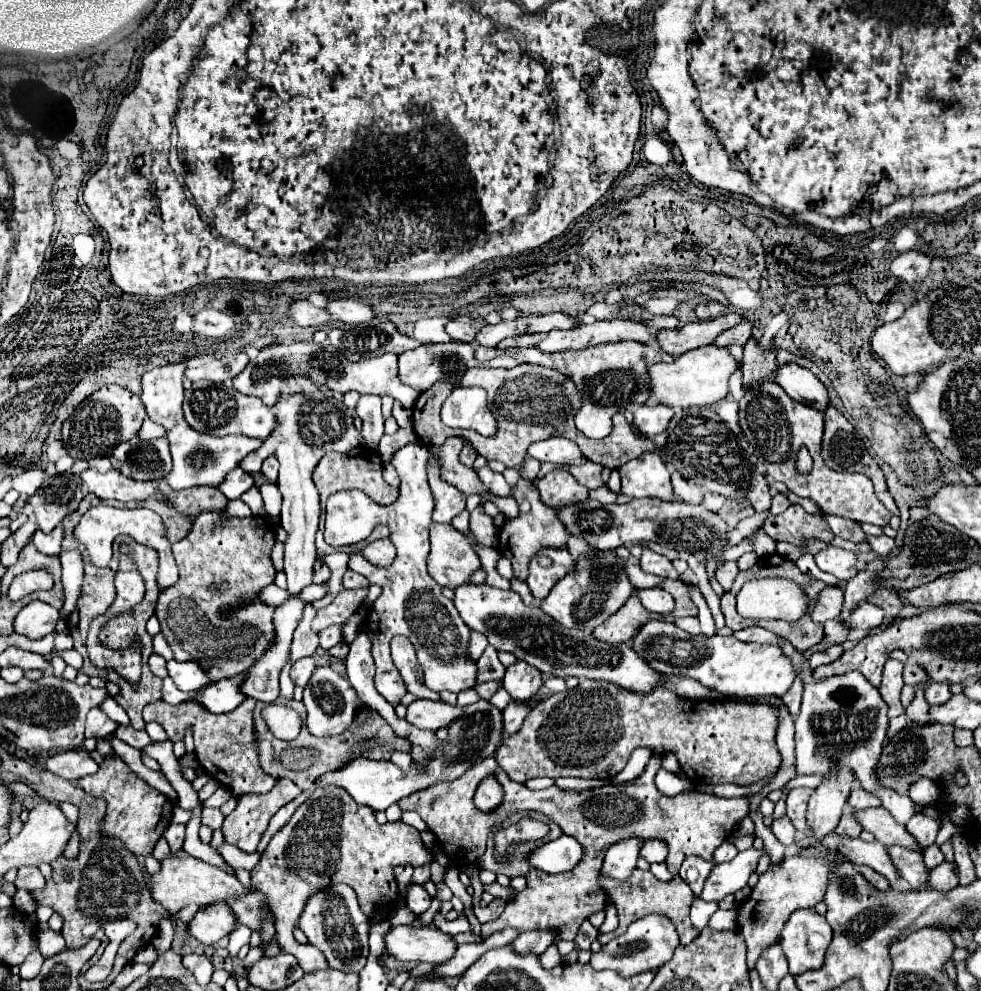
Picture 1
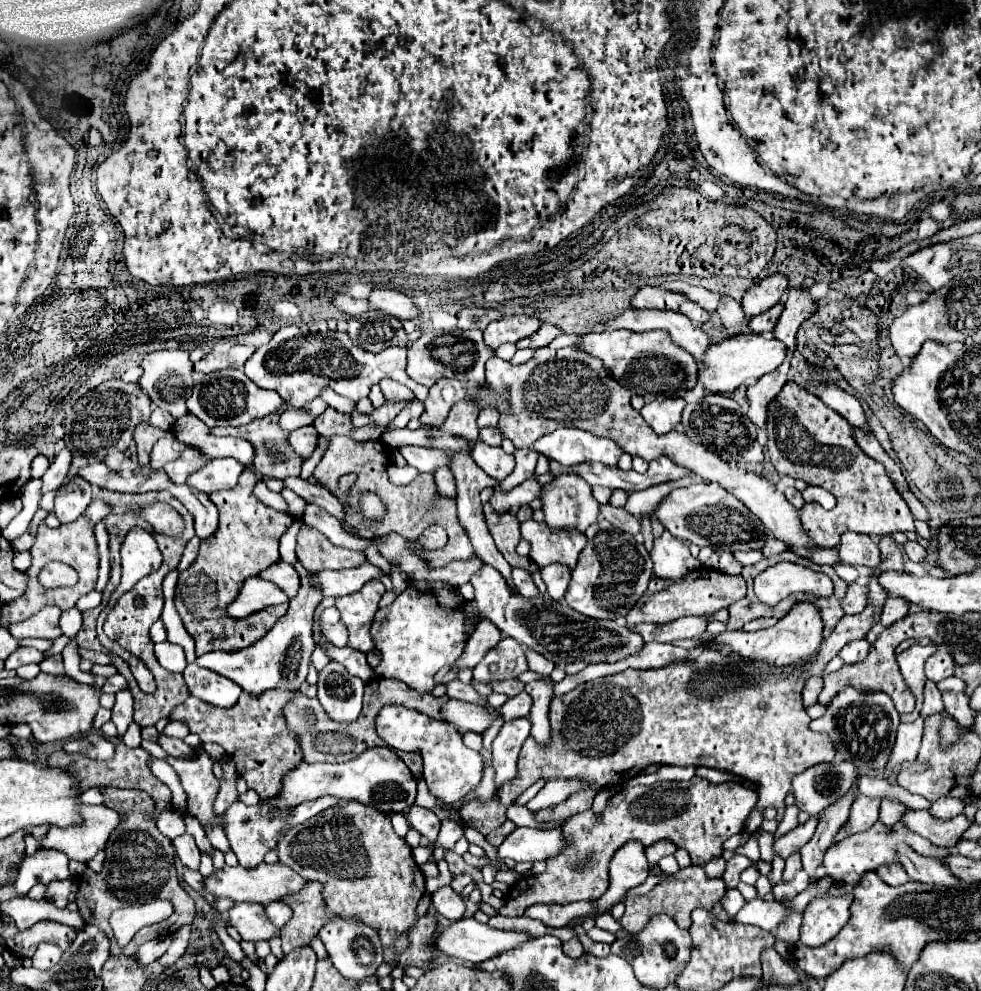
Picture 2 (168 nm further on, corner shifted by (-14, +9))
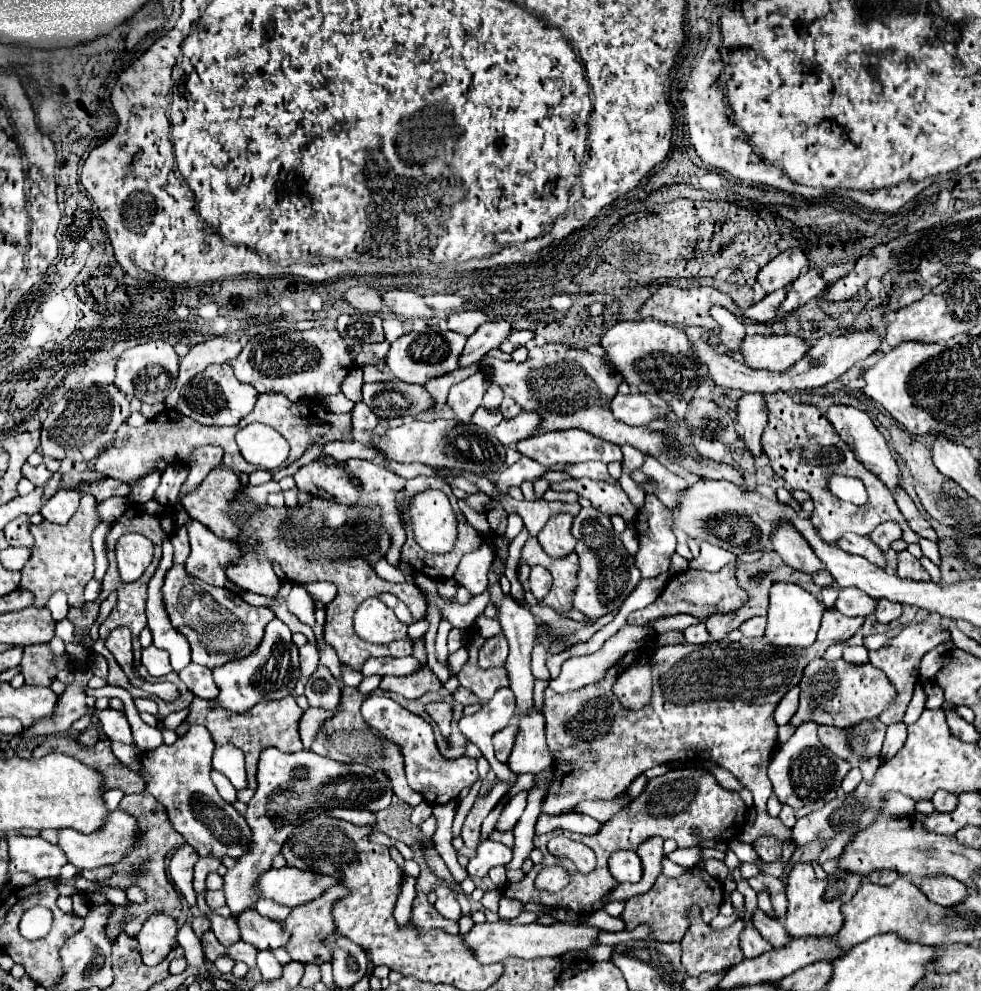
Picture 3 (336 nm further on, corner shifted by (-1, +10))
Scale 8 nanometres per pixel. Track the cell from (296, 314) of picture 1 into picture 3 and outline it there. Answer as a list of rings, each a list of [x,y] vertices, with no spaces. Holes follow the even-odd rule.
[[[353,286],[353,288],[349,288],[343,294],[343,300],[347,304],[351,304],[359,312],[377,314],[381,310],[381,298],[379,298],[377,290],[369,288],[369,286]]]

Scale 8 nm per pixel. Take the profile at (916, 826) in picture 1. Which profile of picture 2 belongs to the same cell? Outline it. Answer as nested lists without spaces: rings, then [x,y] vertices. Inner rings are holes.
[[[940,797],[938,801],[932,803],[930,807],[930,813],[936,815],[938,819],[950,819],[950,817],[956,817],[964,811],[964,801],[962,799],[954,799],[954,797]]]

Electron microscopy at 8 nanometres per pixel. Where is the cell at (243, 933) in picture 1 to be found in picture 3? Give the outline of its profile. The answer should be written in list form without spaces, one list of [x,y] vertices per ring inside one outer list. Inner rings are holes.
[[[259,900],[255,904],[255,910],[261,914],[261,916],[267,916],[271,920],[277,920],[277,922],[283,922],[287,916],[289,916],[289,908],[283,906],[283,904],[277,904],[277,902],[269,902],[269,900]]]

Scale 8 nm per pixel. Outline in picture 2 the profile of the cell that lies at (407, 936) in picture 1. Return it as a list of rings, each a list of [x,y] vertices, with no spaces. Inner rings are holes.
[[[460,919],[438,935],[436,945],[448,957],[456,957],[456,959],[462,959],[468,963],[482,963],[482,961],[494,959],[506,951],[520,947],[528,939],[532,939],[532,935],[526,931],[504,931],[504,929],[494,929],[490,925],[482,925],[476,919]]]

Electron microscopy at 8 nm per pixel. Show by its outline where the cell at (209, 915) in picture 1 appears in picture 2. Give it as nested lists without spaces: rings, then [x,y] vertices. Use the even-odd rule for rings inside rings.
[[[236,903],[228,911],[228,923],[238,929],[244,941],[270,941],[272,937],[280,935],[280,929],[270,923],[266,917],[264,905],[260,903]]]

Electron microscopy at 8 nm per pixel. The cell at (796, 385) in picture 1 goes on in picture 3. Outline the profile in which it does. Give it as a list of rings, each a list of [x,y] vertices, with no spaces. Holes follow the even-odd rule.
[[[839,404],[839,406],[831,406],[831,408],[827,410],[827,420],[833,424],[833,428],[837,430],[837,434],[839,434],[839,436],[847,442],[847,446],[853,450],[855,458],[857,458],[867,470],[871,470],[873,474],[877,474],[877,476],[885,482],[885,486],[887,486],[889,490],[893,490],[895,486],[901,484],[901,482],[899,482],[897,462],[895,462],[895,458],[891,456],[889,446],[887,446],[887,442],[885,442],[883,434],[875,428],[875,424],[871,422],[871,418],[869,418],[865,412],[861,412],[859,408],[853,408],[853,406]]]

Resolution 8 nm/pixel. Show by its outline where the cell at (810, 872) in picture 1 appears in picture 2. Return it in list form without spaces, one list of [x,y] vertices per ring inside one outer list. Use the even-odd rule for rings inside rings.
[[[876,821],[872,825],[872,829],[864,831],[864,833],[856,833],[852,837],[846,837],[844,841],[832,845],[826,855],[824,855],[824,867],[826,867],[826,873],[832,875],[832,879],[836,883],[852,883],[856,885],[864,873],[868,871],[876,871],[880,865],[892,865],[892,863],[900,863],[898,859],[898,851],[896,847],[900,843],[906,843],[908,847],[912,847],[918,855],[924,855],[924,857],[934,857],[934,859],[944,859],[948,855],[952,855],[952,849],[946,849],[946,847],[936,847],[928,841],[924,841],[920,835],[912,833],[904,823],[896,823],[892,827],[886,827],[884,823]]]

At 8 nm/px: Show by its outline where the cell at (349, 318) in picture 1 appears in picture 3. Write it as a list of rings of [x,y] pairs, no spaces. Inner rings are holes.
[[[389,290],[383,294],[385,310],[401,316],[401,318],[429,318],[433,310],[425,306],[423,298],[409,290]]]

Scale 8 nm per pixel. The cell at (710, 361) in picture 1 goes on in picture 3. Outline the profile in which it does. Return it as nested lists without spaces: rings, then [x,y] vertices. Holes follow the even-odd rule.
[[[745,336],[733,356],[741,356],[745,366],[755,370],[783,372],[805,356],[805,342],[797,336]]]

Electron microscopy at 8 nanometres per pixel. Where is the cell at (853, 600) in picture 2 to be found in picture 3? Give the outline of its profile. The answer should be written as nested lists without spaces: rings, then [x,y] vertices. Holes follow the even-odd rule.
[[[843,588],[835,602],[835,610],[839,610],[845,616],[869,616],[875,610],[875,606],[877,602],[857,588]]]

